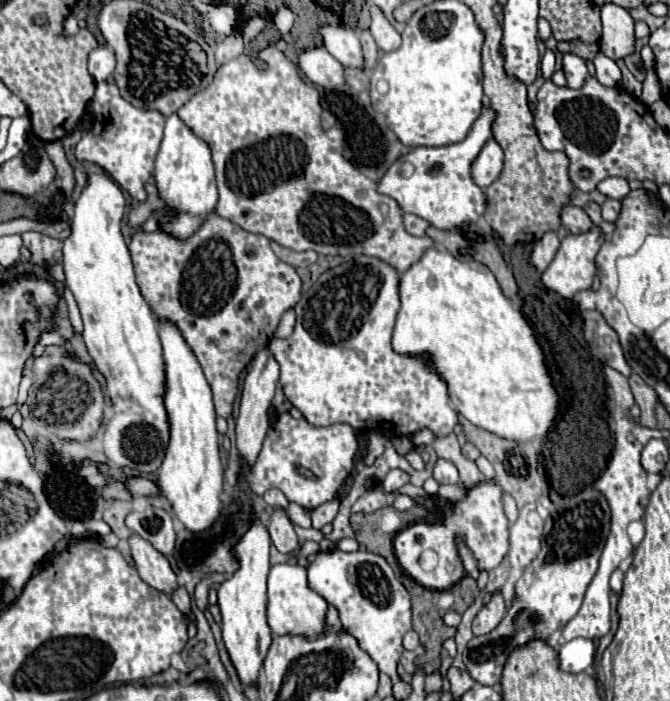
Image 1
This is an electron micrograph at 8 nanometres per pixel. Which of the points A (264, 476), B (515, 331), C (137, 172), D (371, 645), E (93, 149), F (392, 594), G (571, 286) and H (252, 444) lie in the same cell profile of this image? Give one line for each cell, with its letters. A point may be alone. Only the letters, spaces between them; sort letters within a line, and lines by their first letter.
A
B
C E
D F
G
H

